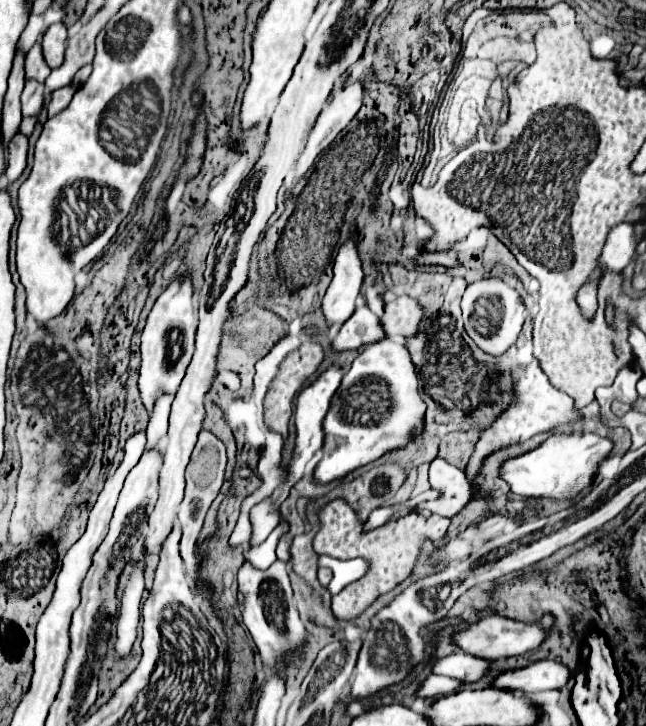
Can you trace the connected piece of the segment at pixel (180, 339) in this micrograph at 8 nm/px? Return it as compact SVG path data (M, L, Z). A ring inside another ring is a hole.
M175 277L167 291L157 299L153 305L147 325L141 333L141 369L139 369L139 379L137 387L141 393L141 403L147 409L147 413L153 413L153 405L161 395L175 393L185 369L191 361L193 355L193 343L195 343L195 333L197 333L197 309L195 309L195 297L193 297L193 287L189 279Z

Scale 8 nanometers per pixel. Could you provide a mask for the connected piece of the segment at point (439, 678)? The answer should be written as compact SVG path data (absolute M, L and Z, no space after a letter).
M429 675L421 687L415 691L415 697L421 697L421 699L429 699L429 697L441 697L441 695L447 695L447 693L453 693L459 689L459 681L457 679L449 679L449 677L443 677L443 675Z

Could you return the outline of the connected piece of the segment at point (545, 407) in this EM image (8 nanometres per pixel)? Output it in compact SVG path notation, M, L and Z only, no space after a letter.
M533 359L529 365L525 367L517 367L509 371L511 375L511 391L513 391L513 405L509 405L507 409L503 409L499 413L499 417L491 423L489 429L485 429L481 433L481 439L477 443L475 453L469 459L467 465L467 473L473 477L477 473L477 469L481 467L481 461L501 449L503 445L511 445L513 437L533 437L535 433L541 431L549 431L549 429L561 429L565 427L569 421L577 419L577 411L573 407L573 399L567 397L565 393L561 393L559 389L555 389L549 379L543 375L541 367L537 365L537 361Z

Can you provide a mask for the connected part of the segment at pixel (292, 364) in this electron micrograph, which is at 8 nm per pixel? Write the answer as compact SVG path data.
M315 341L305 343L299 351L291 353L277 377L271 383L271 389L265 397L265 423L287 437L289 417L293 413L293 397L299 393L307 377L317 371L317 365L323 361L323 349Z

